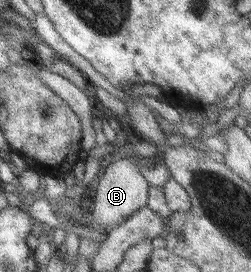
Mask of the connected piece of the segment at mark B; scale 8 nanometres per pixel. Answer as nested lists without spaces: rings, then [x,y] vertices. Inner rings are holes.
[[[135,158],[114,160],[106,171],[98,178],[94,190],[94,207],[91,212],[93,225],[111,231],[121,225],[126,218],[148,205],[150,197],[150,181],[147,181],[141,170],[142,164]]]

